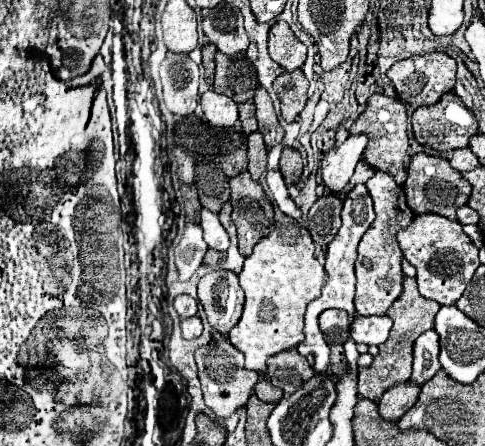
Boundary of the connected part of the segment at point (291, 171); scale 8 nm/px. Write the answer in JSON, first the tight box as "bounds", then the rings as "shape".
{"bounds":[280,146,302,186],"shape":[[[284,146],[282,158],[280,158],[280,172],[284,174],[284,180],[286,180],[288,186],[292,186],[292,184],[296,184],[300,180],[302,158],[300,158],[300,152],[298,150]]]}

